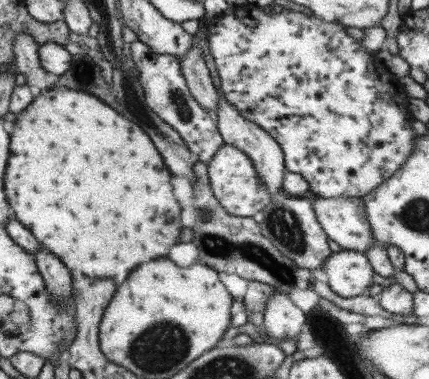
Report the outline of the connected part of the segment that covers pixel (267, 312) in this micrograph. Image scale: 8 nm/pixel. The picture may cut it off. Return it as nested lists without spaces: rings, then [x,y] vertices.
[[[278,291],[269,298],[263,314],[263,325],[266,326],[268,336],[281,339],[282,342],[290,339],[298,340],[302,327],[309,322],[309,315],[296,307],[288,294]]]

